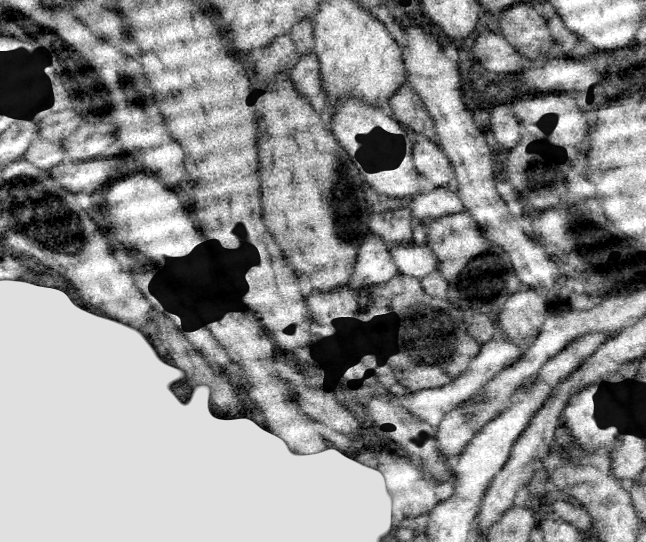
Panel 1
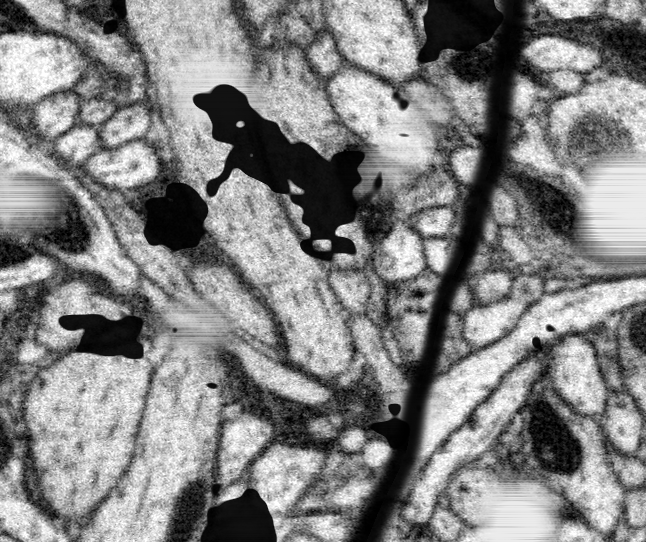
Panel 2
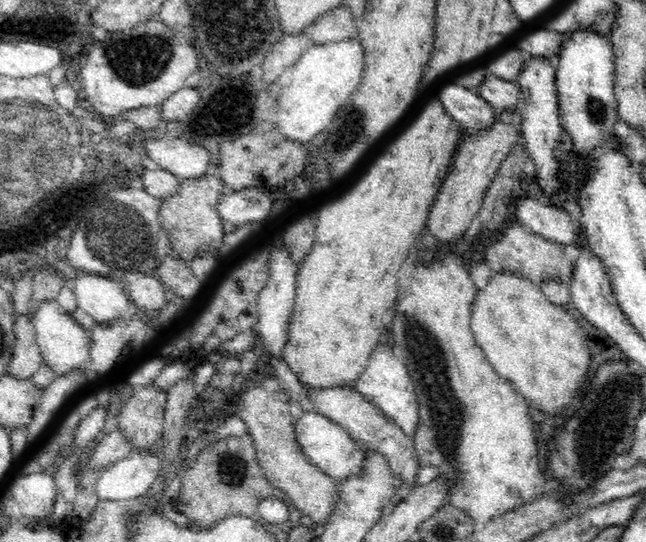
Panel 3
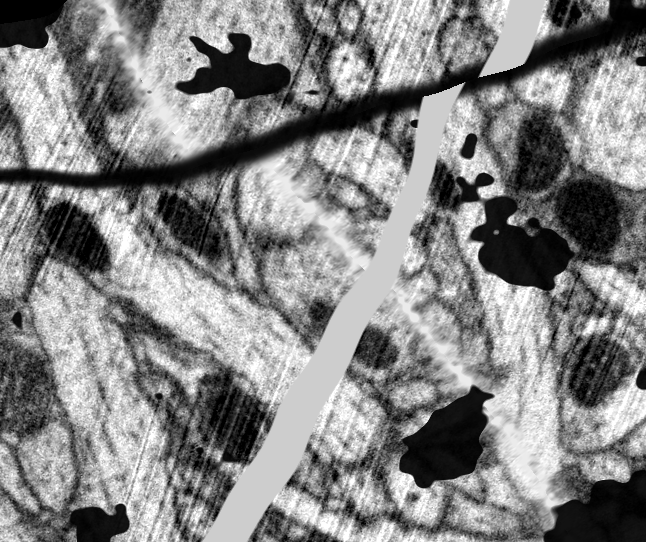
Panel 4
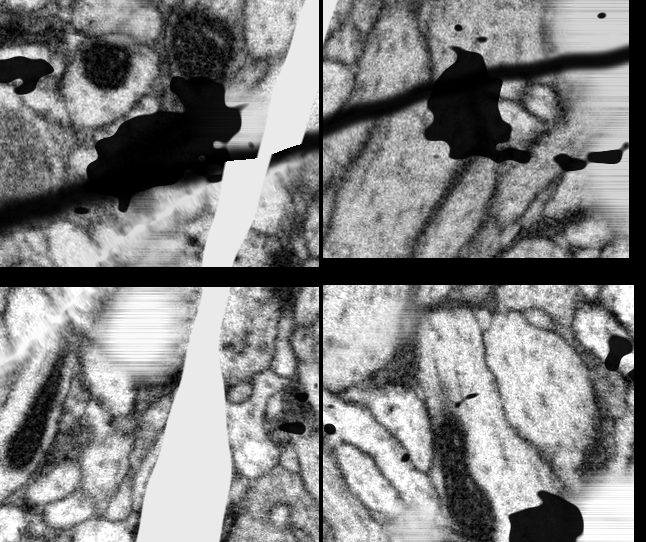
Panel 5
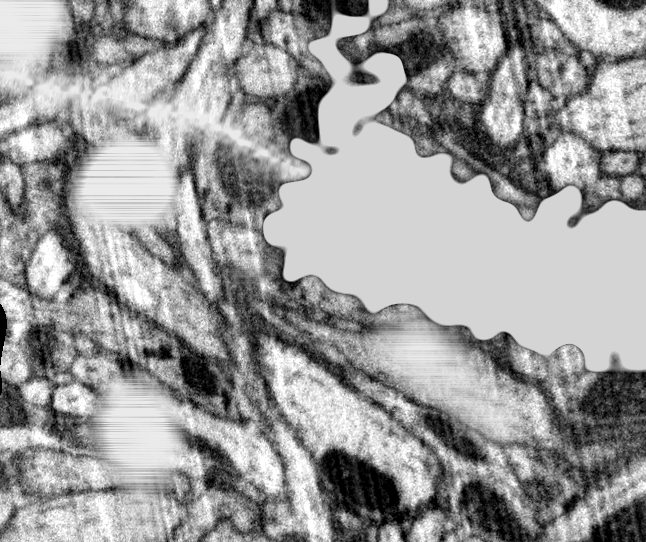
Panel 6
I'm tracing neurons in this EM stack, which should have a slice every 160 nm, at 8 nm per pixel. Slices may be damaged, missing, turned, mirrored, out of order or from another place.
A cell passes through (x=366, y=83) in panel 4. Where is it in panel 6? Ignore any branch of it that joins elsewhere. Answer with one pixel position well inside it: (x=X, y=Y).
(x=572, y=163)

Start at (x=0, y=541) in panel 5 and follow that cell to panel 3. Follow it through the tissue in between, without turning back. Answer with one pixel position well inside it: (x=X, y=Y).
(x=34, y=493)

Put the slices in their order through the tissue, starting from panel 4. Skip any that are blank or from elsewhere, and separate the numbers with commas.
4, 6, 1, 2, 5, 3

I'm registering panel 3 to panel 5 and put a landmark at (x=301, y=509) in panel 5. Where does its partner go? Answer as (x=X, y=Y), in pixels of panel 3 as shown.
(x=271, y=483)

